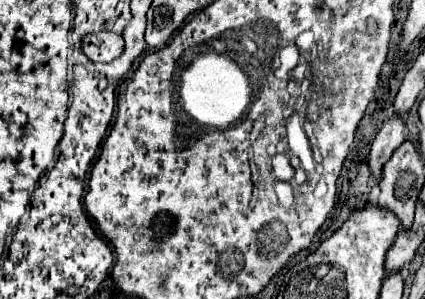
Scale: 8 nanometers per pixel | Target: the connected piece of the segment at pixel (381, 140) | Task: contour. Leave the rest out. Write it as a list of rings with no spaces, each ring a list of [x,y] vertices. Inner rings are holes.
[[[396,117],[386,119],[382,129],[378,131],[378,135],[376,135],[374,143],[372,143],[370,155],[368,155],[368,169],[370,169],[372,177],[382,175],[384,163],[392,157],[394,149],[404,143],[404,139],[406,139],[404,137],[404,121],[396,119]]]

